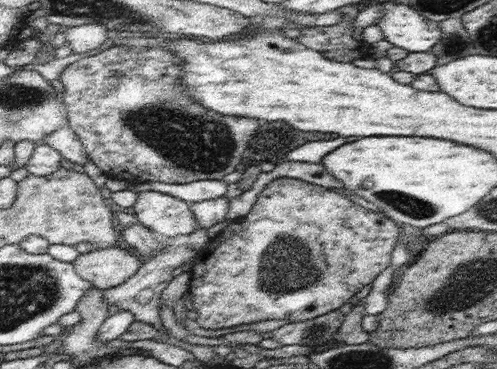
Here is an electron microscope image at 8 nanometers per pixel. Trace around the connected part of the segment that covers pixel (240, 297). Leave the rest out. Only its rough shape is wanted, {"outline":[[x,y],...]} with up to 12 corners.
{"outline":[[291,177],[192,257],[205,333],[338,310],[402,226]]}

